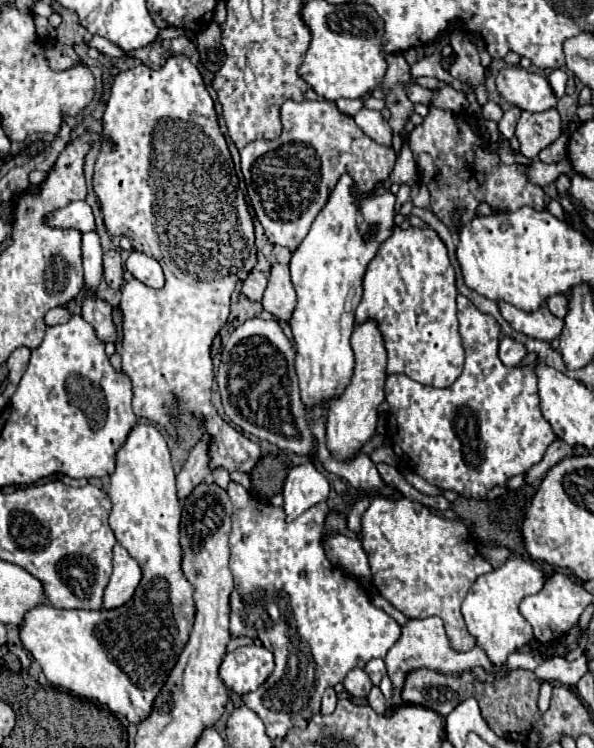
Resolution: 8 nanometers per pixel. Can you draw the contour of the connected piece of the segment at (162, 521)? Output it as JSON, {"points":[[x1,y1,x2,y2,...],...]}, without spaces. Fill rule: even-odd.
{"points":[[135,425,117,453,117,467,111,475,109,497,113,509,109,515,109,527,115,533,117,543,121,543,129,555,141,565,141,583,135,589,133,605,115,611,79,611,79,609,55,609,45,603,31,609,25,615,25,623,19,627,21,645,33,655,45,673,47,681,59,689,69,689,81,697,105,703,115,715,139,725,149,717,153,701,165,685,185,641,189,641,189,629,193,627,193,585,181,573,181,501,175,489,175,473,171,465,171,455,163,435,151,425]]}

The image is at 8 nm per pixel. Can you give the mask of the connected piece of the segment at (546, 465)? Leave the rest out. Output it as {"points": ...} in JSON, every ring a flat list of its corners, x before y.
{"points":[[555,439,555,441,547,447,543,459,525,473,525,483,533,483,533,481,541,479,553,465,557,465,561,459,565,459,565,457,569,457,569,455,573,455,573,447,571,447,571,445,565,445,565,441,561,441,561,439]]}

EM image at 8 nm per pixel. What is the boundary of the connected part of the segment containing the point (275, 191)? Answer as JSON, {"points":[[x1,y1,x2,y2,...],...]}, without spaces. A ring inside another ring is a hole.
{"points":[[285,101,281,107,281,121,283,133,279,139,273,141,253,141,245,149,241,149,241,171,245,177,247,193,251,199,251,207,265,229,267,239,273,245,287,247,289,251,297,249,297,245,307,235,313,219,325,207,331,191,335,189,339,177,343,173,351,175,353,179,353,195,361,197,363,193,371,191,379,181,385,181,395,167,395,151,383,145,377,145,371,137,367,137,353,117,341,113,333,101]]}

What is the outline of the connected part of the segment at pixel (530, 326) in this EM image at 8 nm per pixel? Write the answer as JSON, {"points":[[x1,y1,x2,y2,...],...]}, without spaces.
{"points":[[501,301,499,309,501,309,501,315,505,317,505,321,515,331,525,333,527,337,533,337,533,339,539,339,539,341,553,341,561,335,563,319,555,317,547,309,547,305,543,305,541,309,537,309,533,313,527,313,527,311,521,311,521,309,513,307,511,303]]}

